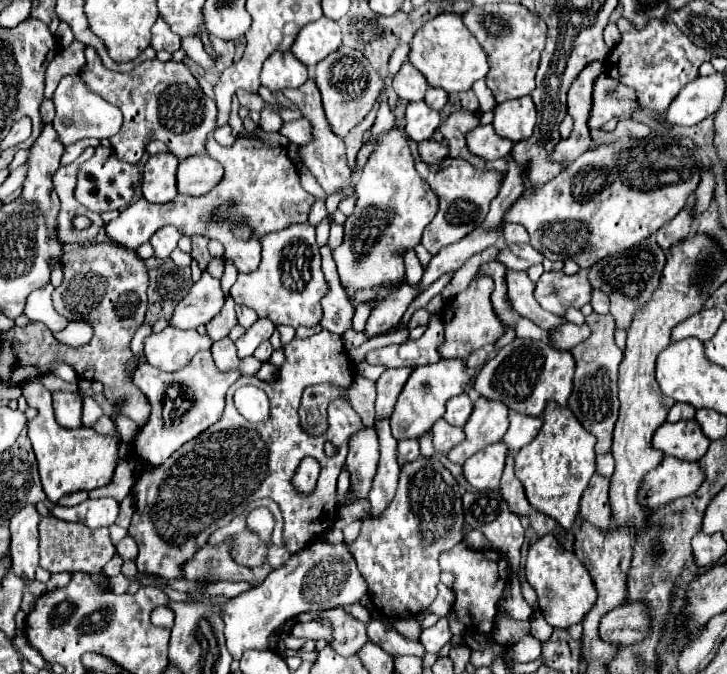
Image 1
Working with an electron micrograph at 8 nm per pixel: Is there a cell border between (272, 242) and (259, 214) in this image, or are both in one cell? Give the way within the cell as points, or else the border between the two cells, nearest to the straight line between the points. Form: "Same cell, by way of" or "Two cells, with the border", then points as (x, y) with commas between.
Two cells, with the border (247, 273), (255, 270), (256, 266), (259, 266), (261, 262), (262, 248), (260, 248), (259, 239), (264, 234), (306, 221)

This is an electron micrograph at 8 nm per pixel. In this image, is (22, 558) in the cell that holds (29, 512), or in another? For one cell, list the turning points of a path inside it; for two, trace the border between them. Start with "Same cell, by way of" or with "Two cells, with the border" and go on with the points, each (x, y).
Same cell, by way of (23, 537)

